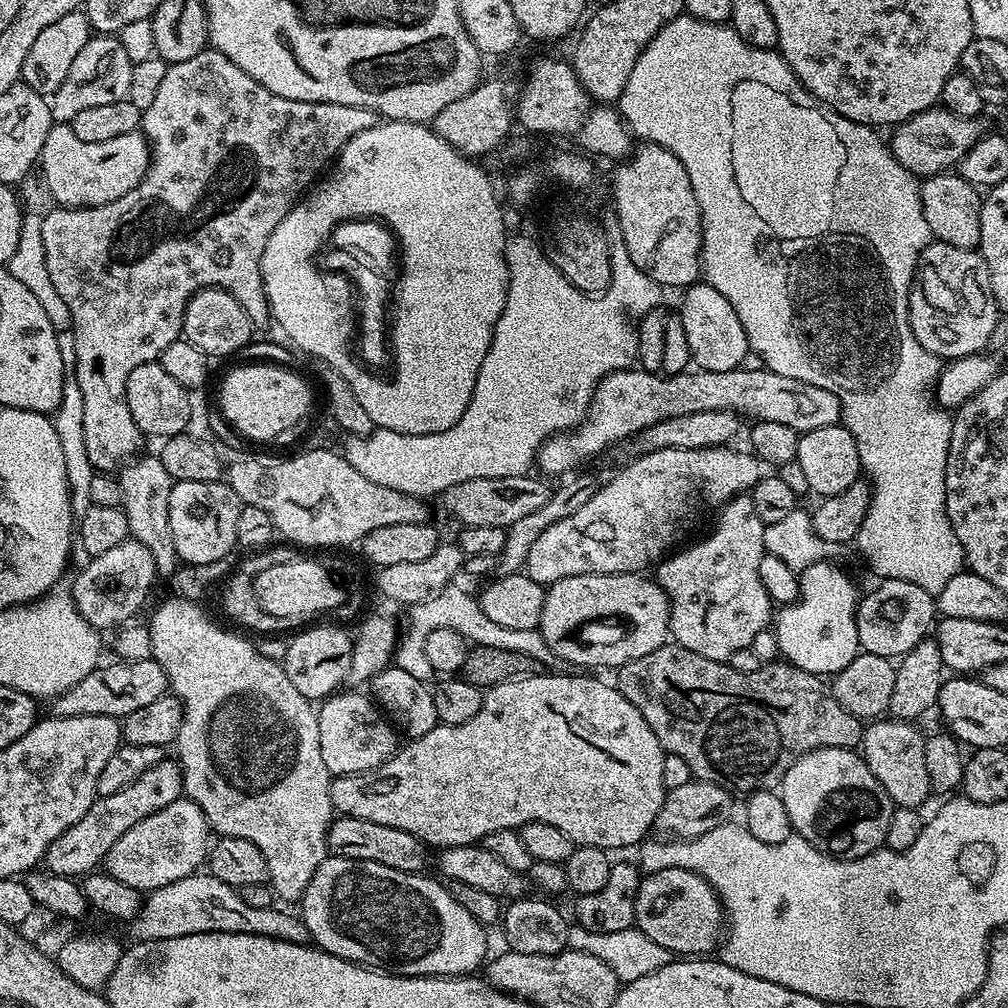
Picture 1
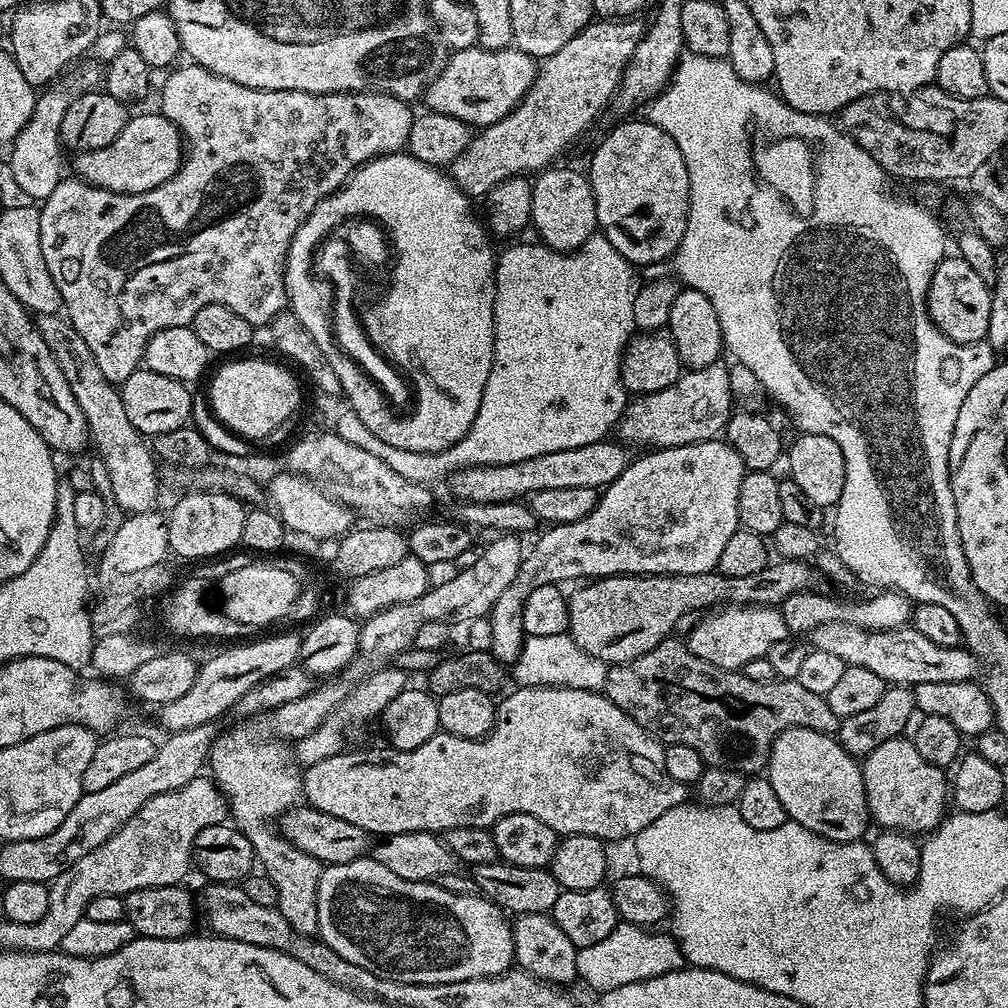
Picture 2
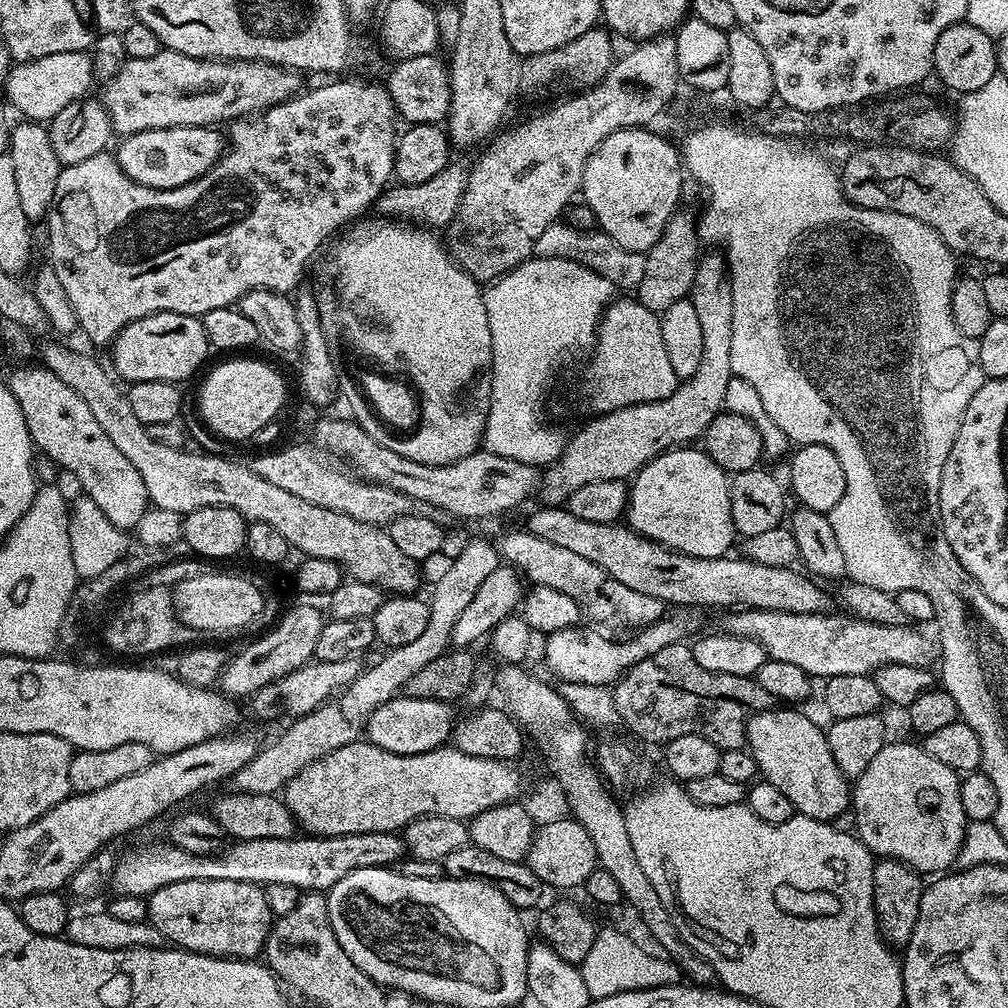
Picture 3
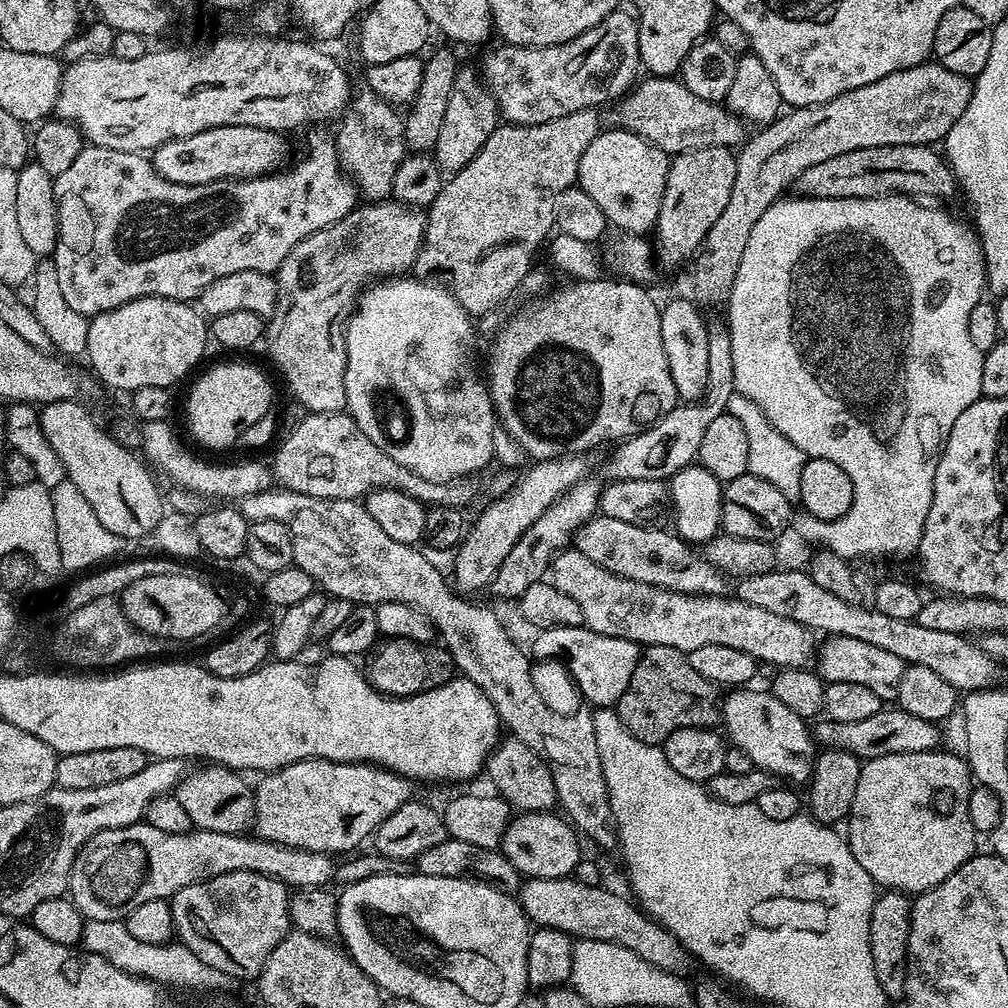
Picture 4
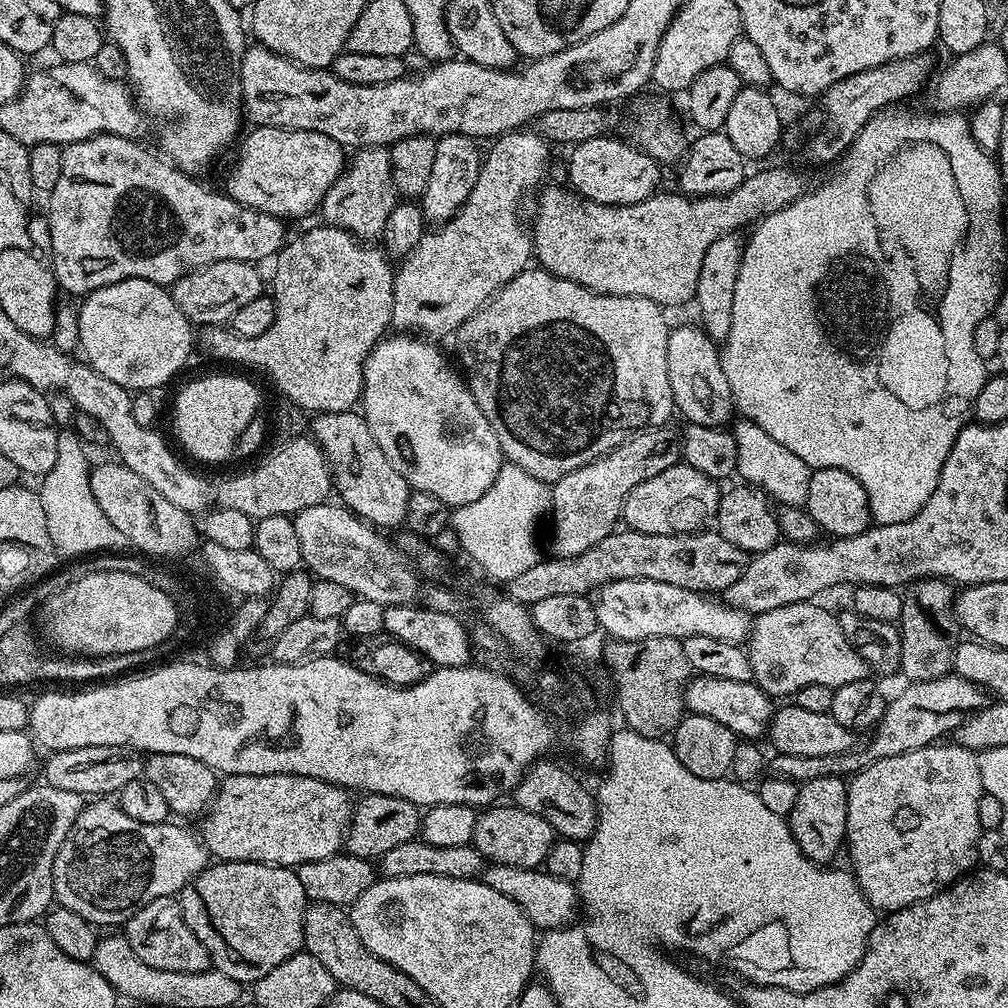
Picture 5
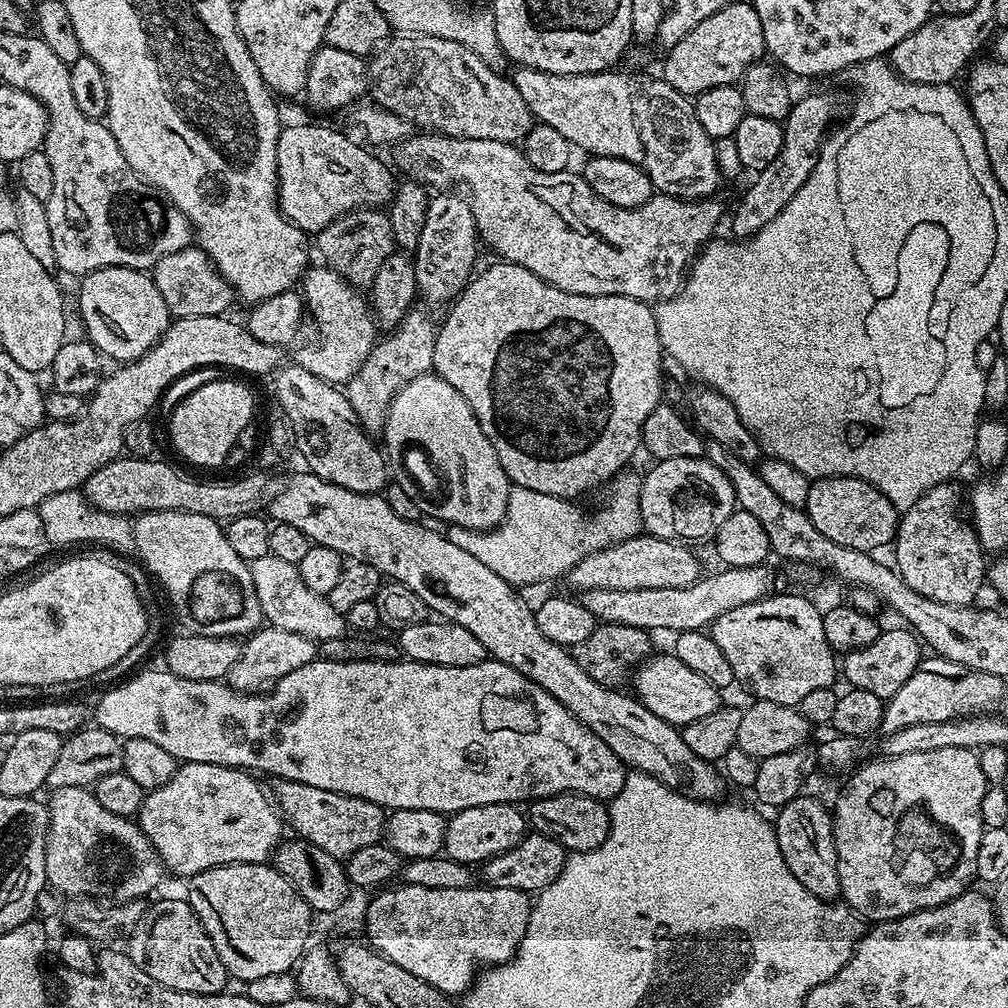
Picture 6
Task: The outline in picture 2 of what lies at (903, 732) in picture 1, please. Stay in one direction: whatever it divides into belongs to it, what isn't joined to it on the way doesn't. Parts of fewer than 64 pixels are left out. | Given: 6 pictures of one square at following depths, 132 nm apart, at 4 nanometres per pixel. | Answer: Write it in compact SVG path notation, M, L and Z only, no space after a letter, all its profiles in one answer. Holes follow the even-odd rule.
M898 735L882 742L869 756L863 757L862 771L868 815L875 823L876 820L880 823L881 829L909 834L927 834L936 831L936 827L942 823L946 815L944 807L949 807L950 804L950 784L946 779L945 769L926 762L926 758L922 758L918 750L914 750L911 739Z

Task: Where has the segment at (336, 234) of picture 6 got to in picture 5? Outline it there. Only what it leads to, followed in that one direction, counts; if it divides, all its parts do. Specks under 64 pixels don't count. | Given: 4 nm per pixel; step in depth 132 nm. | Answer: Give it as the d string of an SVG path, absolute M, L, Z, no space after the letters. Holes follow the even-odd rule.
M361 148L347 161L344 172L324 195L320 215L329 227L344 228L363 240L383 235L390 211L398 202L394 178L390 170L388 148Z

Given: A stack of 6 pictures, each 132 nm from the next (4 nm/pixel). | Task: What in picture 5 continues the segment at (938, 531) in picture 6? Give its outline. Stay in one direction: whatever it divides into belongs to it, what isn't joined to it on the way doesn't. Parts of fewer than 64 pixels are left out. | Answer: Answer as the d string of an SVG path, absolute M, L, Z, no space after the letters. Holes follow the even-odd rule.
M914 580L903 589L902 614L898 621L900 629L900 666L899 675L904 675L905 681L917 684L918 682L930 682L934 678L947 676L953 671L952 654L954 640L951 640L952 632L942 617L953 611L954 588L947 580Z

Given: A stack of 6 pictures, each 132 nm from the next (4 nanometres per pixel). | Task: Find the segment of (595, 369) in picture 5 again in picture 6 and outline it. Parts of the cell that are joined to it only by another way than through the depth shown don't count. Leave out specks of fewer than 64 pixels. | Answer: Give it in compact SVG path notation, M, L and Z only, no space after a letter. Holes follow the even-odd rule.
M495 262L485 272L477 271L464 291L451 301L447 309L448 317L444 324L439 325L434 342L434 358L432 366L435 375L442 377L474 410L486 438L494 446L498 454L498 462L502 462L502 470L506 470L509 481L515 487L526 490L538 490L538 494L563 496L565 498L580 498L583 492L596 488L599 484L607 485L609 481L620 475L629 467L632 455L642 448L640 435L646 418L650 418L650 410L662 403L662 393L665 391L665 381L660 381L660 360L662 349L658 338L656 313L643 300L635 300L629 296L587 296L586 294L570 294L566 290L558 290L550 286L542 278L530 274L517 264Z

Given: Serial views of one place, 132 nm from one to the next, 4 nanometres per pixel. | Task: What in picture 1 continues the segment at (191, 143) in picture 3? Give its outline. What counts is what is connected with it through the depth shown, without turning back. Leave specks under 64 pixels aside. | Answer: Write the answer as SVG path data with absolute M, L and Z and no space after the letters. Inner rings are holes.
M53 123L50 134L46 134L46 143L42 145L42 154L38 161L38 172L44 175L44 184L55 203L62 208L93 208L106 206L106 202L114 202L122 198L122 194L130 194L148 169L150 145L143 131L137 130L130 134L118 134L118 138L110 138L106 142L82 142L74 134L71 123Z

